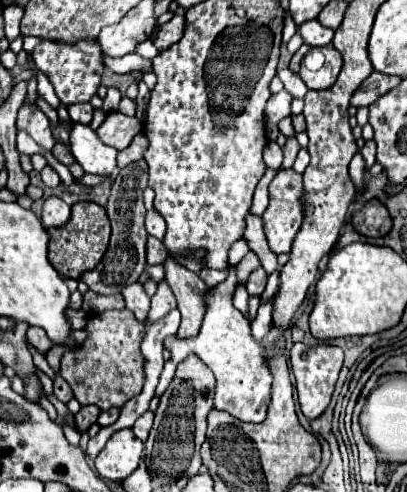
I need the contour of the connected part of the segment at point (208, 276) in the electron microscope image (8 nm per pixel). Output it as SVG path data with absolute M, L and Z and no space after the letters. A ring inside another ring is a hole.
M202 268L202 270L200 270L200 278L202 278L204 284L208 284L210 288L212 288L214 284L224 282L226 276L228 276L228 270L226 270L226 272L214 272L214 270L210 270L210 268Z

